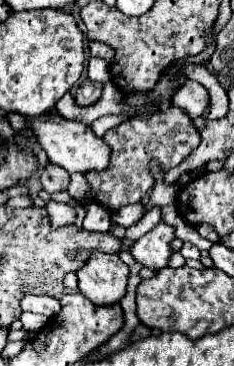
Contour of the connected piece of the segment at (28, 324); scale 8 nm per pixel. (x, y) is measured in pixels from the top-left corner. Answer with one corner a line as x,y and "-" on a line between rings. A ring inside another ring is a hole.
23,312
20,321
23,323
23,329
26,331
32,330
39,332
45,327
45,324
49,322
49,318
31,312

